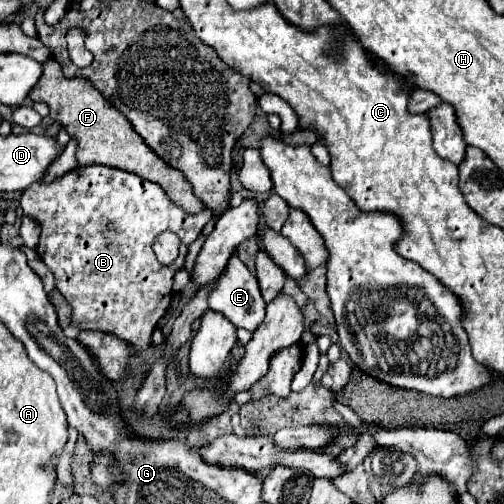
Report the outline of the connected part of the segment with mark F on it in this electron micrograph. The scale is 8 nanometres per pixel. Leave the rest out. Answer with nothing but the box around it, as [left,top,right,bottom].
[30,60,204,214]

